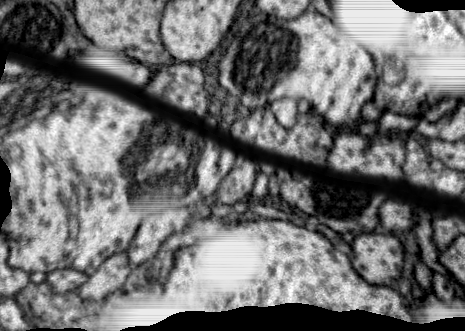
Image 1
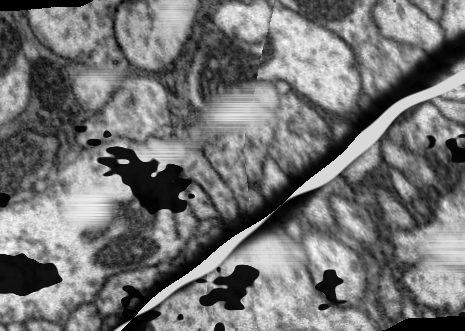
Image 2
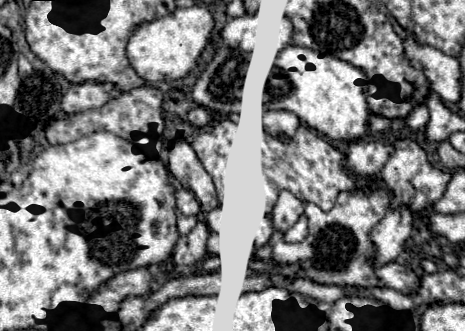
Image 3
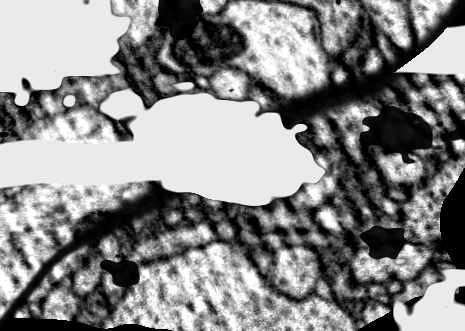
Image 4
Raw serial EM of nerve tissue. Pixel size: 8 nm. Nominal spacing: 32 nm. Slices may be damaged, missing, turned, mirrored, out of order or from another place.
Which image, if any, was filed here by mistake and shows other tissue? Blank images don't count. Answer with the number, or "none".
none

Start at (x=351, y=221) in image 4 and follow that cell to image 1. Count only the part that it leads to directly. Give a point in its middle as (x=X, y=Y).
(x=395, y=217)

